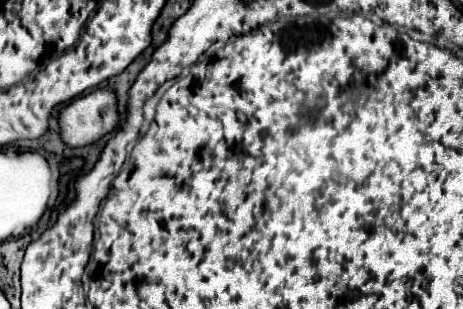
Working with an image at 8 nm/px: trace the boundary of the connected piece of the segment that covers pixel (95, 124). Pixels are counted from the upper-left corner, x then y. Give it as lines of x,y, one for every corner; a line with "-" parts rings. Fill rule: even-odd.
108,87
74,99
58,117
64,143
70,147
82,147
110,133
118,125
116,107
116,91

